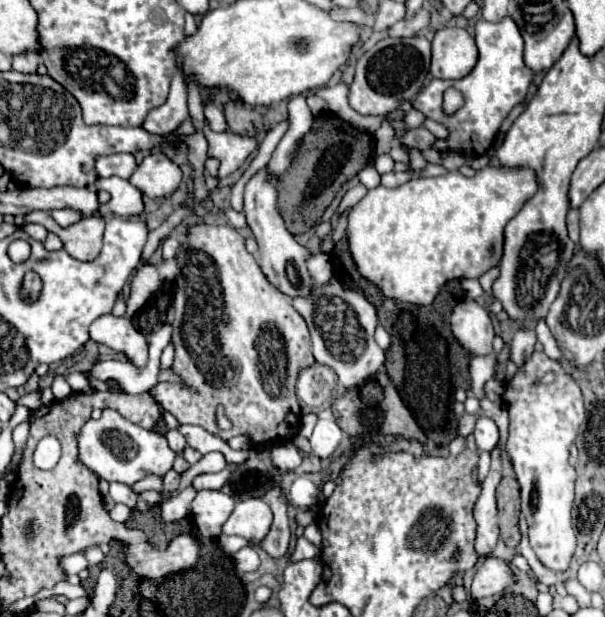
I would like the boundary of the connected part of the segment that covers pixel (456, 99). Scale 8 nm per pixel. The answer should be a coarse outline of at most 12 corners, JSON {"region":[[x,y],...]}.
{"region":[[458,89],[444,91],[446,115],[458,111],[464,103],[464,95]]}

